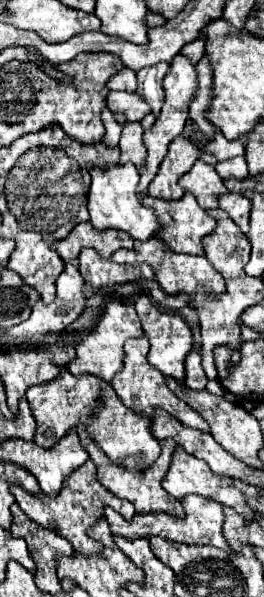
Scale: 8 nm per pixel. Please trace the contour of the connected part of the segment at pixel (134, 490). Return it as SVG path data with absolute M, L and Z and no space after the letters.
M81 428L79 438L81 438L81 444L83 444L83 448L87 450L89 458L91 458L91 460L95 462L95 466L97 466L97 480L99 480L109 492L113 492L117 498L129 500L129 502L135 506L137 514L167 512L167 514L171 514L171 516L175 516L175 518L185 518L185 512L183 512L181 502L179 502L179 500L173 500L173 496L169 496L169 494L163 490L163 486L161 486L161 482L163 482L163 478L165 478L165 474L167 474L167 470L169 470L169 466L171 466L175 448L177 448L177 442L175 442L175 440L163 440L163 442L161 442L161 456L159 456L159 460L153 464L153 468L149 468L149 472L143 472L143 474L141 474L141 472L137 472L137 468L133 468L133 464L113 464L113 462L101 452L101 448L97 448L97 446L93 444L93 440L89 440L89 434L85 432L85 428Z

